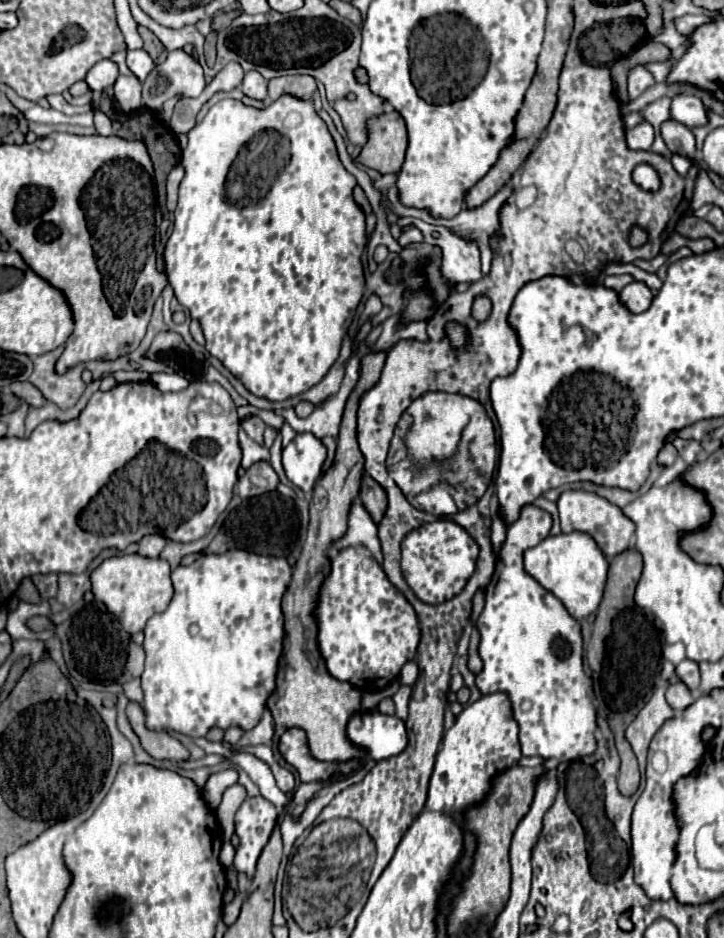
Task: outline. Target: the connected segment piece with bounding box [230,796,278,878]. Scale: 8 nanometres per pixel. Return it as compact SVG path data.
M262 796L246 798L236 812L236 834L240 836L240 846L232 862L234 872L244 872L248 878L254 876L258 856L266 846L274 826L276 826L276 808L262 800Z

